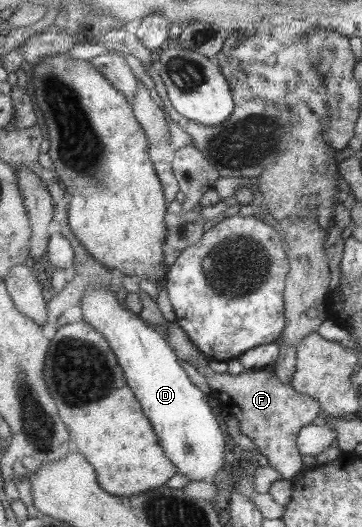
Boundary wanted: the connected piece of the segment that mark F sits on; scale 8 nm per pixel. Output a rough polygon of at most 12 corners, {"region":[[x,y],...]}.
{"region":[[175,321],[164,337],[282,479],[319,404],[272,372],[212,371]]}

